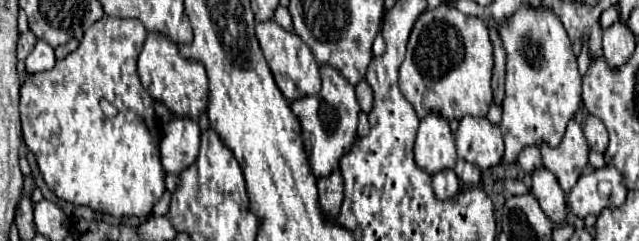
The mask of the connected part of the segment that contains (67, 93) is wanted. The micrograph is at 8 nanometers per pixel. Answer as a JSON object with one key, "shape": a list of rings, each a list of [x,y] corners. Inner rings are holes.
{"shape":[[[104,16],[94,26],[90,26],[80,40],[76,52],[58,60],[52,70],[26,74],[20,88],[20,114],[24,144],[36,156],[38,168],[42,172],[48,188],[66,202],[76,206],[88,206],[94,212],[122,216],[148,216],[160,196],[164,194],[164,168],[160,162],[160,134],[162,128],[154,116],[154,100],[142,88],[136,58],[146,40],[146,28],[140,20],[124,20],[114,16]],[[106,98],[118,108],[116,118],[106,118],[100,110],[100,100]]]}

